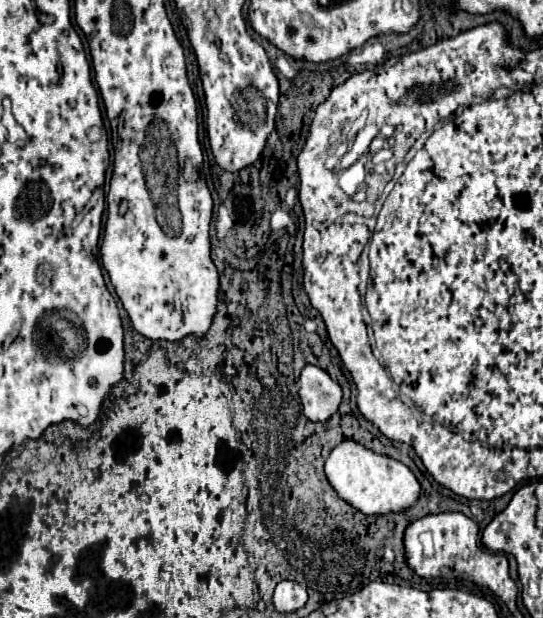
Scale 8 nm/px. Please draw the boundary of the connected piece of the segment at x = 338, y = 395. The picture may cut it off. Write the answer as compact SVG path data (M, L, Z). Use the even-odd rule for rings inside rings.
M306 364L298 378L298 396L308 420L326 422L342 402L342 388L328 376L328 372Z

